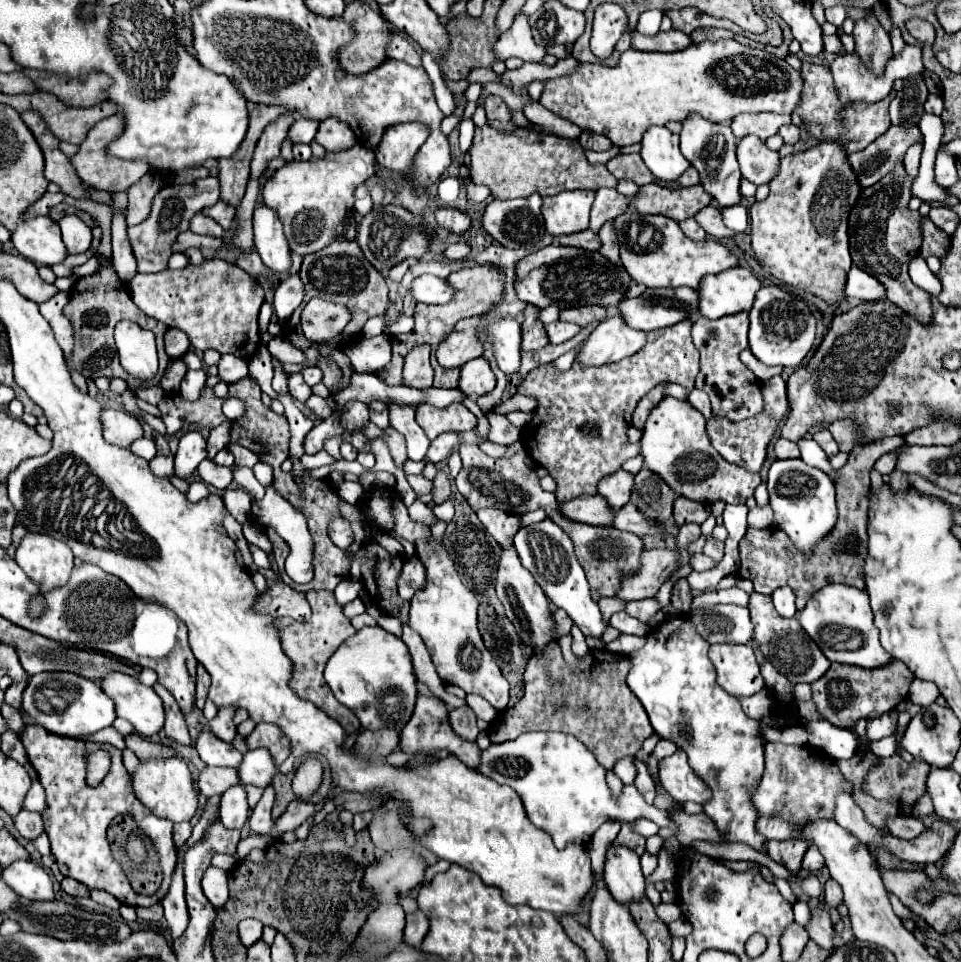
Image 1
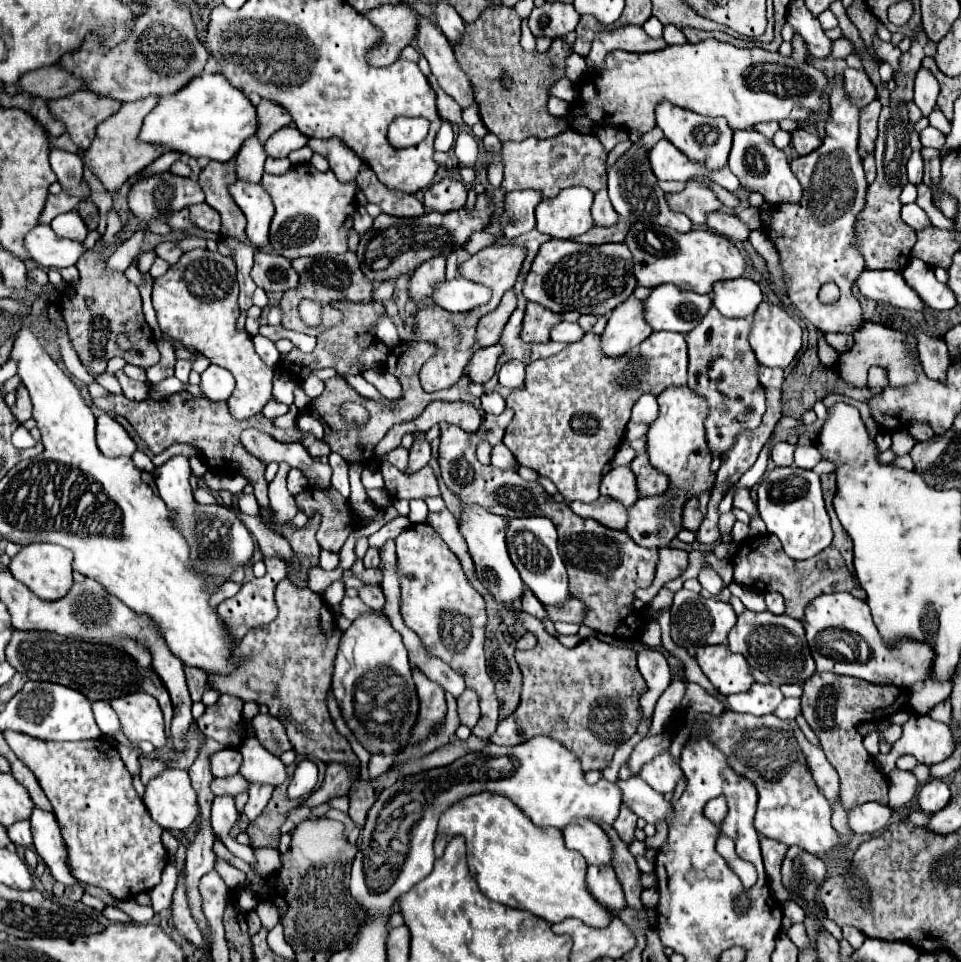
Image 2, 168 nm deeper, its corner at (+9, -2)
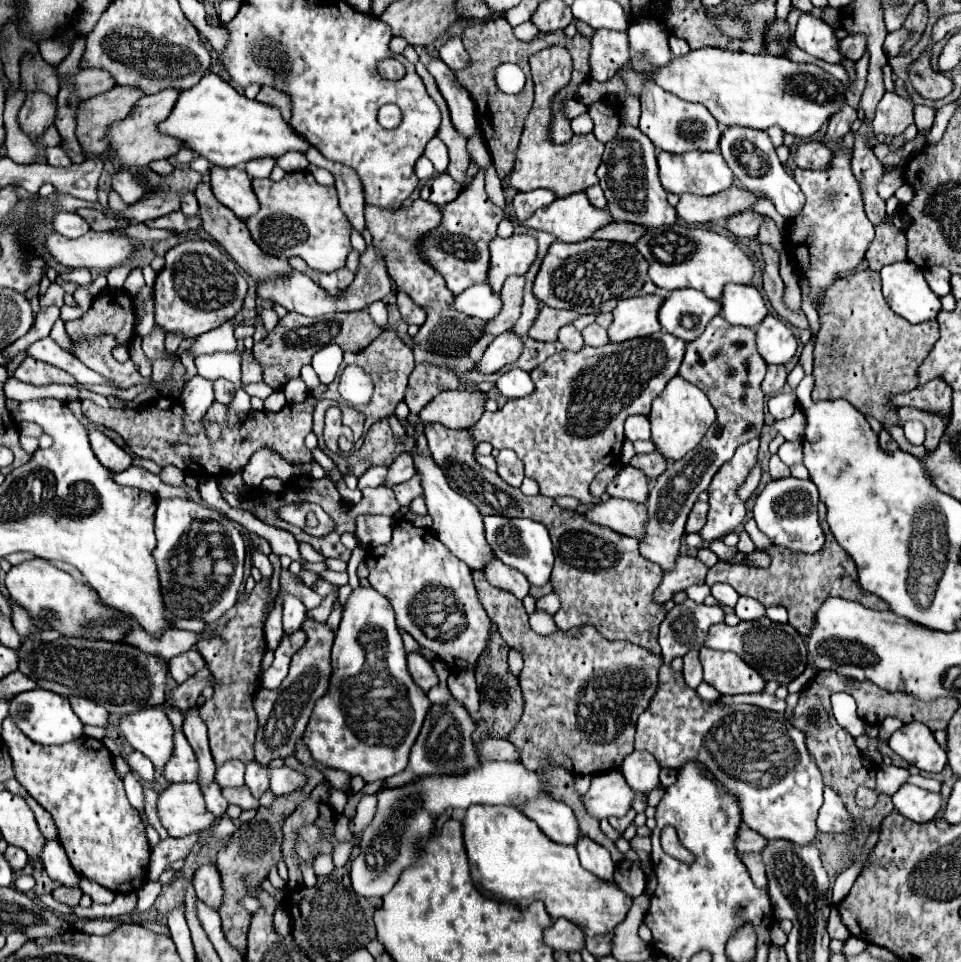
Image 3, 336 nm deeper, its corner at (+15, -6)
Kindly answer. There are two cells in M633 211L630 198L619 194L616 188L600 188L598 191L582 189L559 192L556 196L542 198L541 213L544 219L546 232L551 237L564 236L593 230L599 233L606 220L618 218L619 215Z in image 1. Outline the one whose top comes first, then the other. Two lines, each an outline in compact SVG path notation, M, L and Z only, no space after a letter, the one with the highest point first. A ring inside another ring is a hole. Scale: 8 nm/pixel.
M582 189L559 192L556 196L542 198L541 213L546 232L551 237L575 234L590 229L590 213L596 196L596 191Z
M600 188L596 191L590 213L590 230L599 233L606 220L618 218L619 215L630 211L633 211L630 198L619 194L616 188Z

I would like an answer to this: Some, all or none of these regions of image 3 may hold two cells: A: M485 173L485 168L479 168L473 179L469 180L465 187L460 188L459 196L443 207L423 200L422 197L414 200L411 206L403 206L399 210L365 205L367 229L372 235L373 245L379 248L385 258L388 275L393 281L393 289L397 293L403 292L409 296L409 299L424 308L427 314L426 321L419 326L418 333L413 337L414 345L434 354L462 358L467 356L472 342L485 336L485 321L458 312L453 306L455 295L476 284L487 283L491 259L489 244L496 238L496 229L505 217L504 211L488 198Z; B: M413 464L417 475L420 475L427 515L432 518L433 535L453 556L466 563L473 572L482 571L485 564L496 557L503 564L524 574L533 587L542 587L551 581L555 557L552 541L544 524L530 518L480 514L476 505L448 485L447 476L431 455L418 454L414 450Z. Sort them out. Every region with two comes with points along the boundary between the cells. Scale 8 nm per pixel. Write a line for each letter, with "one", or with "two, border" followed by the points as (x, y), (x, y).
A: two, border (442, 207), (439, 224), (421, 240), (420, 251), (441, 273), (445, 284), (455, 294)
B: two, border (483, 515), (483, 534), (495, 556)

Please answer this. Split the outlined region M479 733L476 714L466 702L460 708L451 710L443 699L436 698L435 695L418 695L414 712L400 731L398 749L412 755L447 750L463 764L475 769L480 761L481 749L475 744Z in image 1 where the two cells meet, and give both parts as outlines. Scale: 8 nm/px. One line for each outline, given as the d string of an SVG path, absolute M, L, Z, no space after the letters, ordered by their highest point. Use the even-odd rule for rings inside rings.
M418 695L414 712L407 722L407 725L400 731L398 749L405 754L420 754L435 752L435 750L447 750L452 756L456 756L466 764L466 766L476 768L480 761L481 749L474 742L459 737L453 731L448 718L451 709L443 699L436 698L435 695Z
M465 702L460 708L454 708L448 714L452 729L459 737L474 742L480 733L477 726L477 718L472 708Z

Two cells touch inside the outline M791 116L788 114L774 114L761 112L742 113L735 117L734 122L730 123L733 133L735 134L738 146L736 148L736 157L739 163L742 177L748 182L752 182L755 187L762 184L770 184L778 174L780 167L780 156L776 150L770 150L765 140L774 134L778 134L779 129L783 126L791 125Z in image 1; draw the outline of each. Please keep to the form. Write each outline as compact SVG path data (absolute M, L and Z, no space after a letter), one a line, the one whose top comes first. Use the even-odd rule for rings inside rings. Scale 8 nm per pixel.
M742 113L735 117L730 126L733 129L736 141L741 140L745 135L754 135L765 141L774 134L778 134L781 127L791 125L791 119L788 114Z
M745 135L738 140L736 157L742 177L755 187L770 184L778 174L780 156L776 150L770 150L766 142L754 135Z

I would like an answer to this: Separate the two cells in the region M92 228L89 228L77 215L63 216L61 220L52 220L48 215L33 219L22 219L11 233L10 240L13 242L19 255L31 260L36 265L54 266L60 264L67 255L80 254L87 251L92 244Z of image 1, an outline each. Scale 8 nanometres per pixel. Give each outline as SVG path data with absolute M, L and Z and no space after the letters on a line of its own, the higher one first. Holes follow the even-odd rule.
M48 215L22 219L10 236L19 255L36 265L54 266L67 258L58 221Z
M77 215L63 216L58 220L62 240L67 248L68 255L80 254L87 251L92 244L92 228L89 228Z

